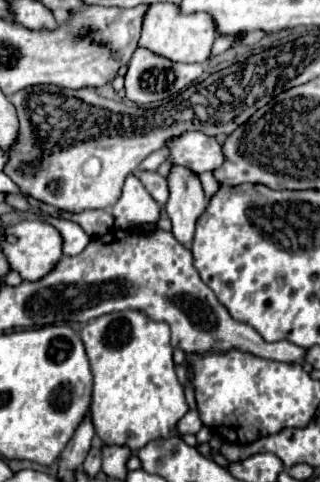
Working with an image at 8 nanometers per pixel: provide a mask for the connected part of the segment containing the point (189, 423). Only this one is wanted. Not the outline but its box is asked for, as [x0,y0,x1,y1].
[177,411,203,435]

